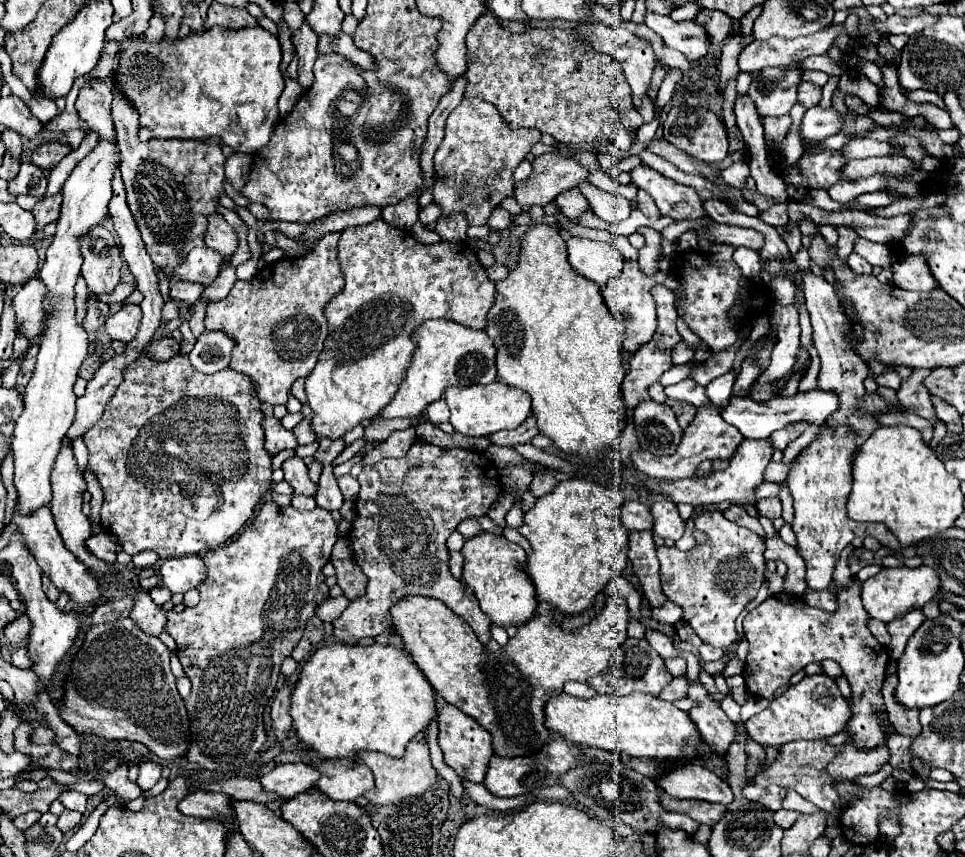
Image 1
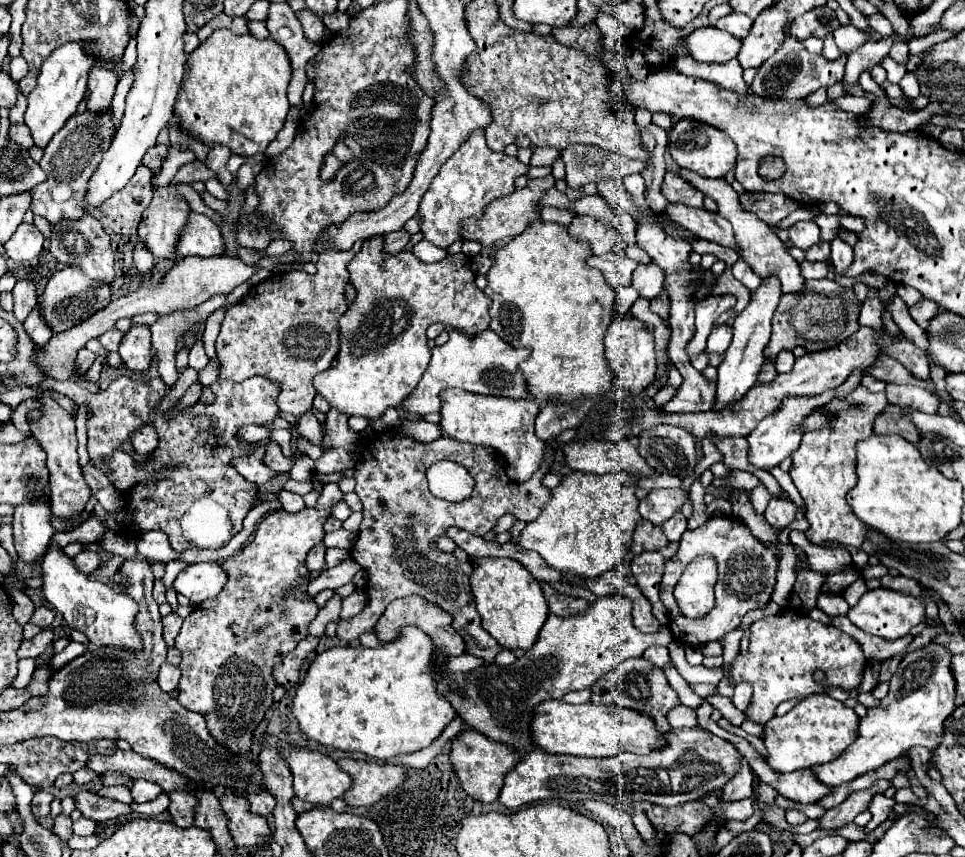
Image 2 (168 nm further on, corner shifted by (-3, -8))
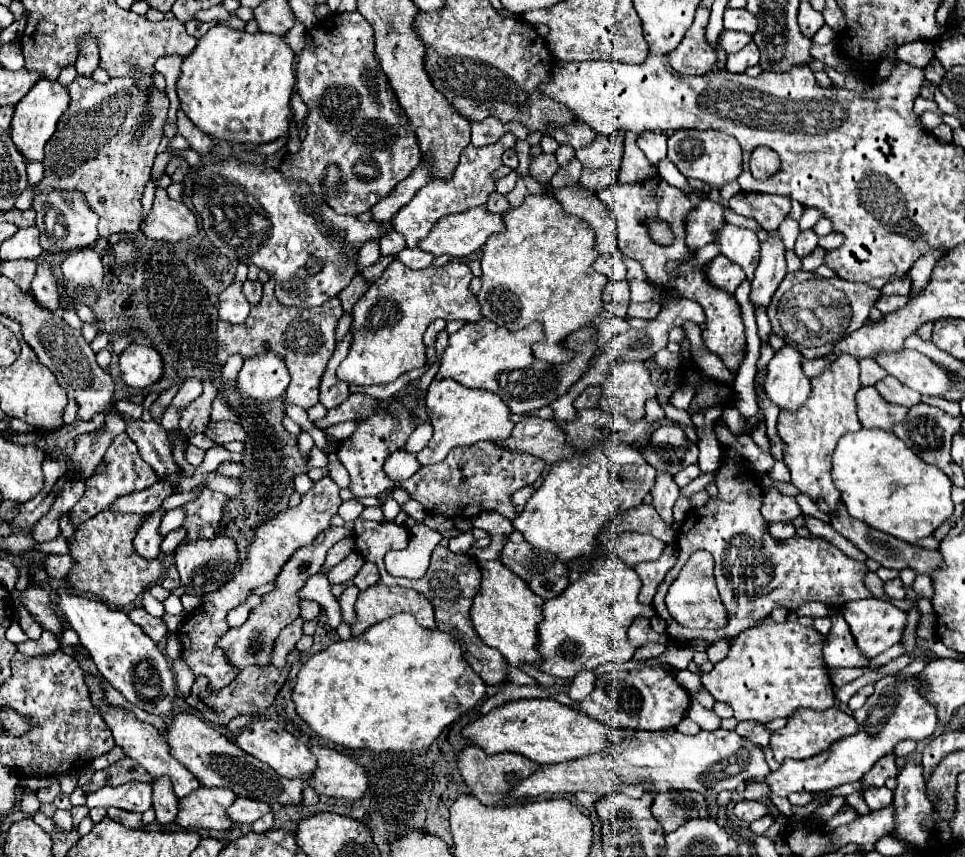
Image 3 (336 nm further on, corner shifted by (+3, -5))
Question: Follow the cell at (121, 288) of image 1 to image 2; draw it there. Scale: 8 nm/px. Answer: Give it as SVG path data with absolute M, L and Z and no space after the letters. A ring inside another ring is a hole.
M64 267L62 271L56 271L48 279L46 289L38 297L38 311L40 311L42 319L46 321L46 325L52 329L52 333L60 333L60 331L76 327L78 323L82 323L84 319L88 319L96 311L104 309L110 301L112 301L112 293L110 293L108 285L88 279L76 267Z

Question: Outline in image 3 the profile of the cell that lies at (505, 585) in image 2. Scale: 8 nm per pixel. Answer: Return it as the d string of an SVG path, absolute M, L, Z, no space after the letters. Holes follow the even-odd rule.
M498 560L482 562L482 590L478 598L474 598L470 616L480 640L486 646L500 650L510 666L520 668L522 664L540 664L542 656L538 652L538 622L542 616L544 600L536 596L524 580L514 576L506 566Z

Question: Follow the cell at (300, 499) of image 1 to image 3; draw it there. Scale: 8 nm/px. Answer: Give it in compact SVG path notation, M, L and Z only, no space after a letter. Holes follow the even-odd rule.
M216 472L208 474L204 478L204 484L208 484L210 490L216 490L216 492L222 492L228 496L228 492L238 492L240 486L238 486L238 478L228 478L228 476L218 476Z

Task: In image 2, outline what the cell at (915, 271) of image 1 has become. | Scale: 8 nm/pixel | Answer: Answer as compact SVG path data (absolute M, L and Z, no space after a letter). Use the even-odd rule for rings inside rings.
M898 283L898 285L896 285L896 293L900 295L900 299L902 299L908 307L912 307L912 305L916 305L916 303L920 301L920 291L916 291L916 289L912 289L912 287L904 285L904 283Z

